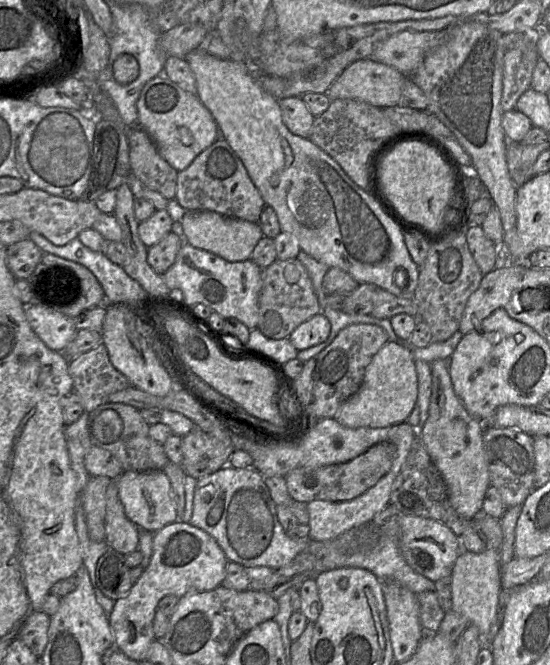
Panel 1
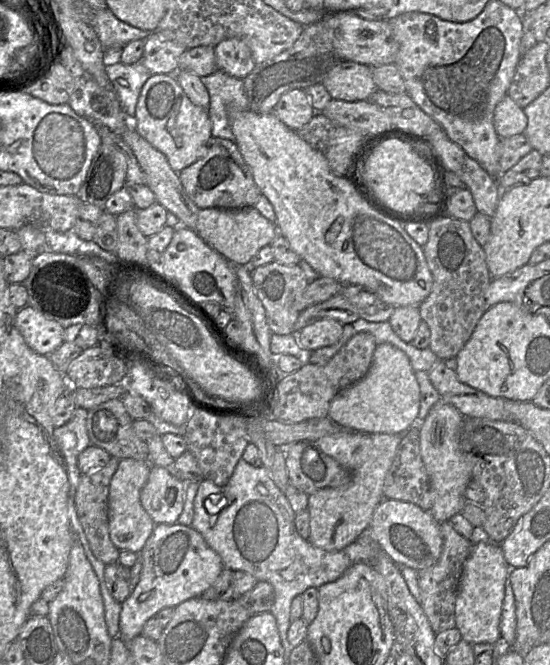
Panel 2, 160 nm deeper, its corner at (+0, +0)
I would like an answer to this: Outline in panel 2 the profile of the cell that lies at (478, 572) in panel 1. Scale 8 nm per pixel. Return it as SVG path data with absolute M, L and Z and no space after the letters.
M485 542L473 545L463 566L455 604L456 627L466 642L495 644L499 641L506 568L501 545Z

